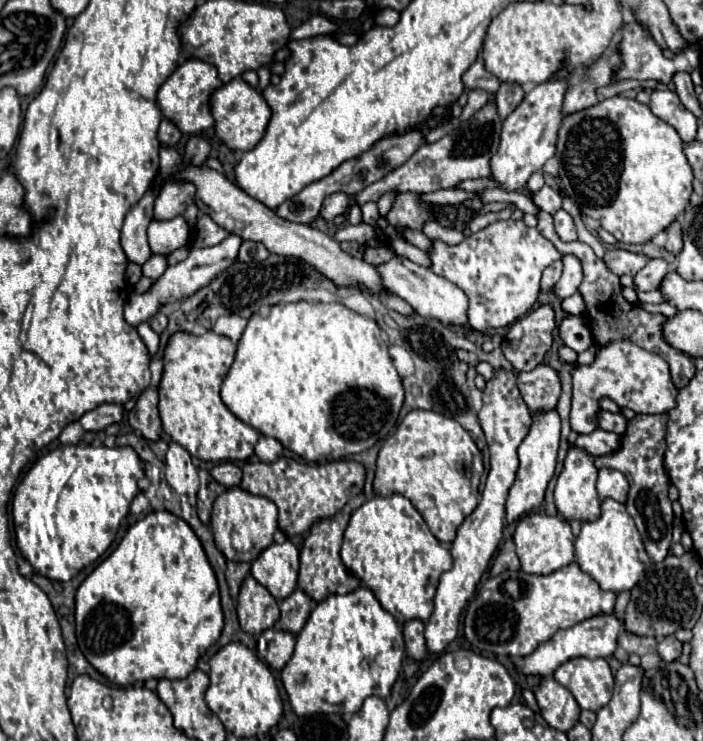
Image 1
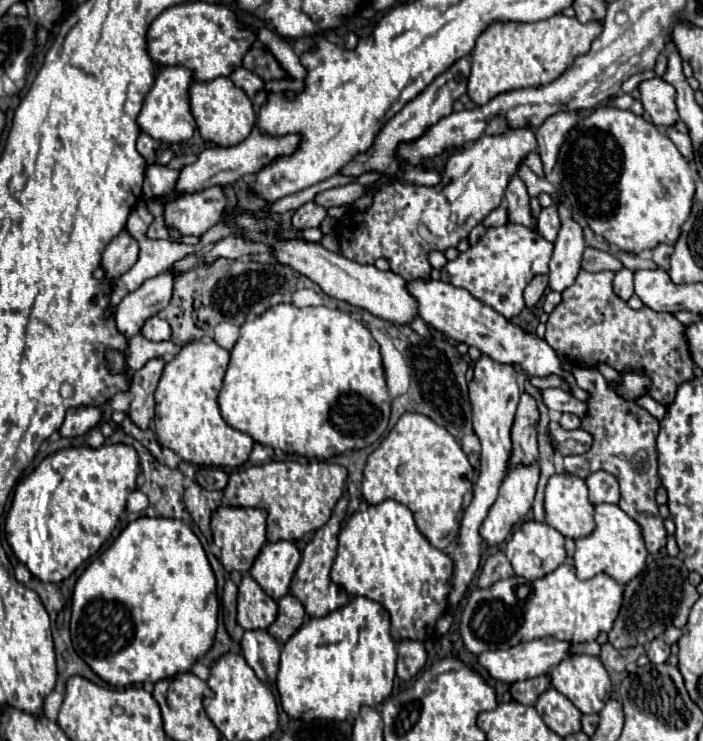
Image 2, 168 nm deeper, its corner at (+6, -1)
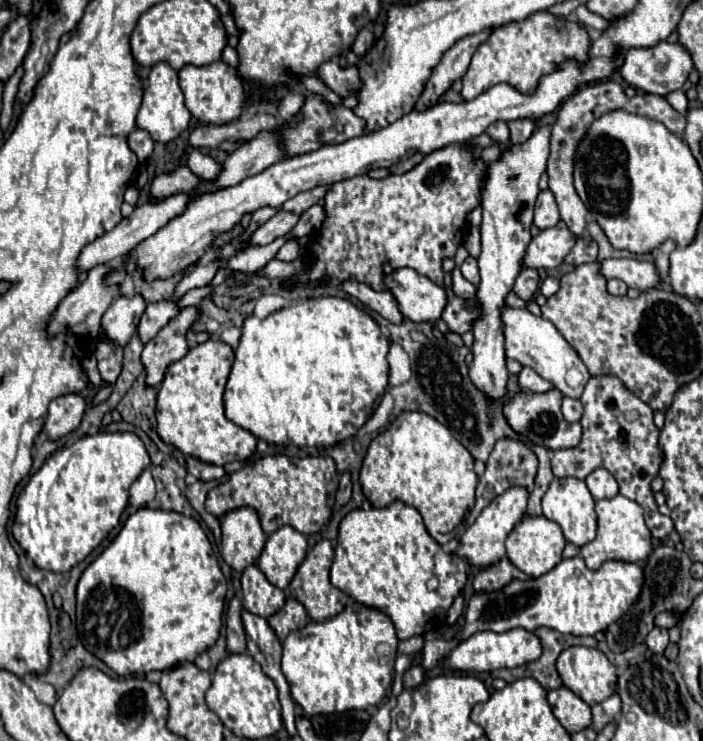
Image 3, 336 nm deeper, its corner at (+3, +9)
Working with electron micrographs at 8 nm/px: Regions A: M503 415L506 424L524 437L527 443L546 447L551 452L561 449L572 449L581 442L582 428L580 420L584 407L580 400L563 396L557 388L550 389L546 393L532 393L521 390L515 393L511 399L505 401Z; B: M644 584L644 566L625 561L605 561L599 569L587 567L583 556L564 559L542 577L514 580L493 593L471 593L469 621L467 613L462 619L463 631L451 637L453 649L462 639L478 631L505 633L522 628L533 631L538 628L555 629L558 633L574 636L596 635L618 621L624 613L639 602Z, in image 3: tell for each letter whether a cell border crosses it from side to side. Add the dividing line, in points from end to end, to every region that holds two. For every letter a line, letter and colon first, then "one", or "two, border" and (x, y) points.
A: two, border (564, 396), (560, 400), (559, 406), (562, 416), (569, 422), (579, 422)
B: one

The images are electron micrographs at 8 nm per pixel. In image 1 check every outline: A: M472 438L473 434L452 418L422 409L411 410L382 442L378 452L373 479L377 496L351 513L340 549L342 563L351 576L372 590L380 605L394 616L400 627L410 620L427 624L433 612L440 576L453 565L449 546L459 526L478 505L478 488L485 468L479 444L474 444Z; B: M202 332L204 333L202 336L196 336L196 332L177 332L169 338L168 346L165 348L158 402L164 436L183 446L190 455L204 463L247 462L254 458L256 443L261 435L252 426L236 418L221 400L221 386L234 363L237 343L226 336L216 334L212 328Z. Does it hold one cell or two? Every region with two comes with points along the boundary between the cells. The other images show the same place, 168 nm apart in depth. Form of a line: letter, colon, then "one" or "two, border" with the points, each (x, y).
A: two, border (377, 496), (401, 493), (423, 517), (429, 531), (439, 541), (448, 546)
B: one

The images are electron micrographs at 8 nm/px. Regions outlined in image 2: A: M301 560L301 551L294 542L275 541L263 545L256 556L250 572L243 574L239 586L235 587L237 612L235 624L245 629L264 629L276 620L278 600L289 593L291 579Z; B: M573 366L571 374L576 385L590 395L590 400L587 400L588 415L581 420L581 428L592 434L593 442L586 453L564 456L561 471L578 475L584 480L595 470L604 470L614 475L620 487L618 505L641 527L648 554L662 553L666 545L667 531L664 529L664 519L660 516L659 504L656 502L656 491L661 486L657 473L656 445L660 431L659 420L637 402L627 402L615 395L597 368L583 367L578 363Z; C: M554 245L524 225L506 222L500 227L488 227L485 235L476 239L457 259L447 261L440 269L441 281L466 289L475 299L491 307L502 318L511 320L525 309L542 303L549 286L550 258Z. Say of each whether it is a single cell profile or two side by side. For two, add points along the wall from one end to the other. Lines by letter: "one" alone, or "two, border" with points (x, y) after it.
A: two, border (247, 573), (261, 588), (276, 602)
B: one
C: two, border (546, 274), (537, 274), (523, 290), (523, 301), (526, 308)

